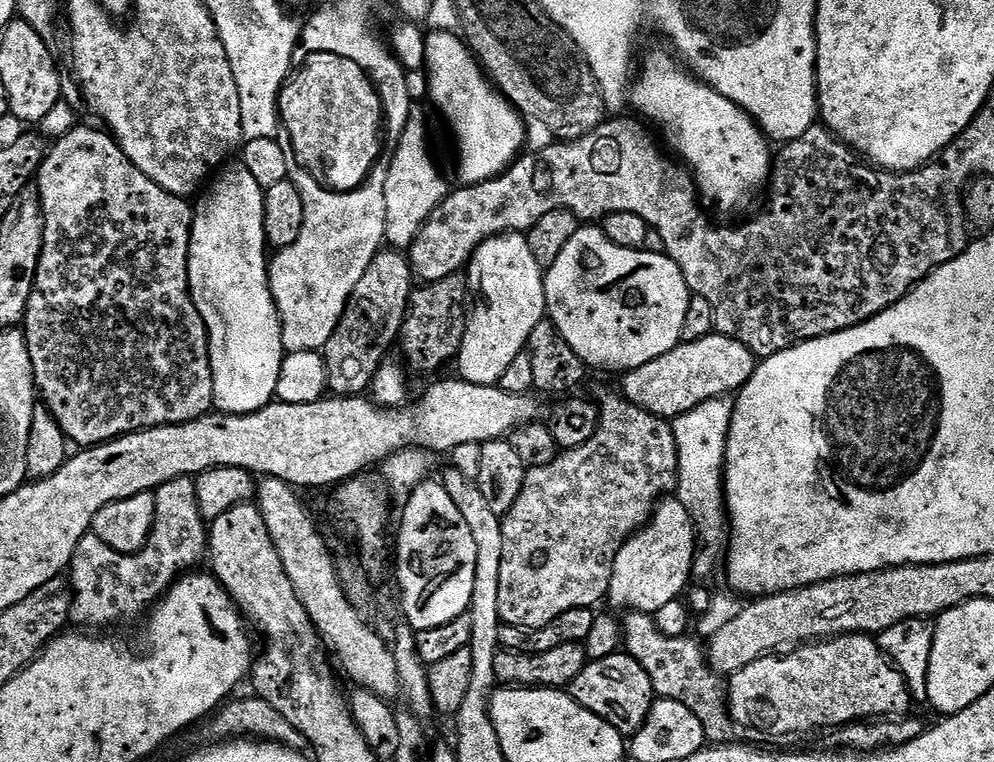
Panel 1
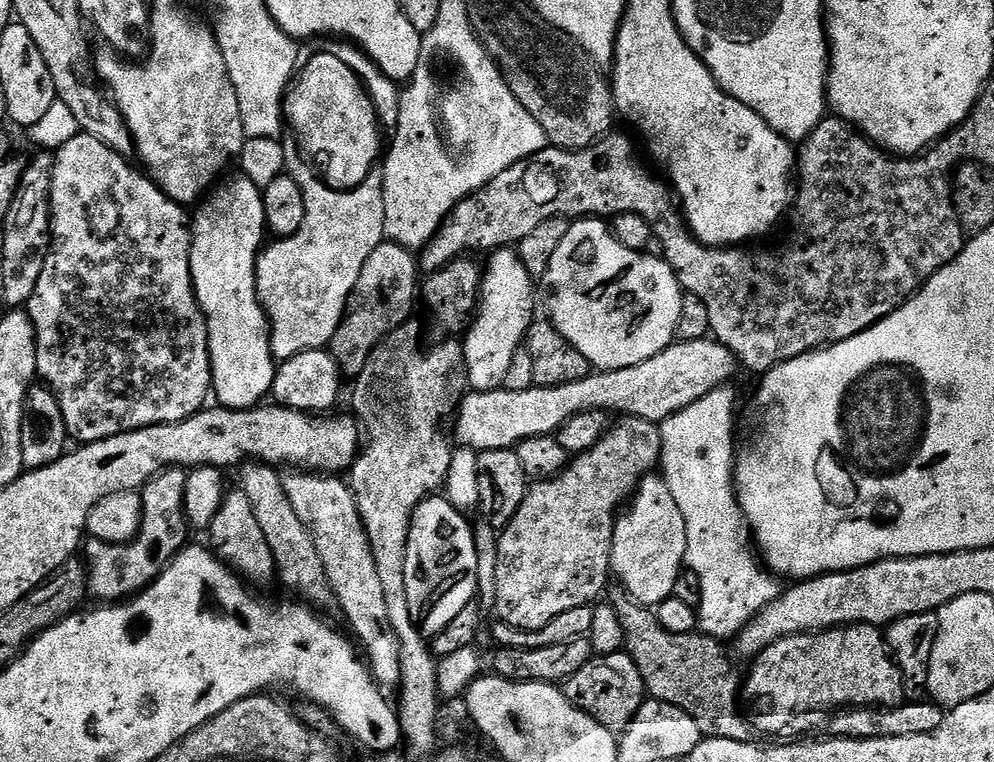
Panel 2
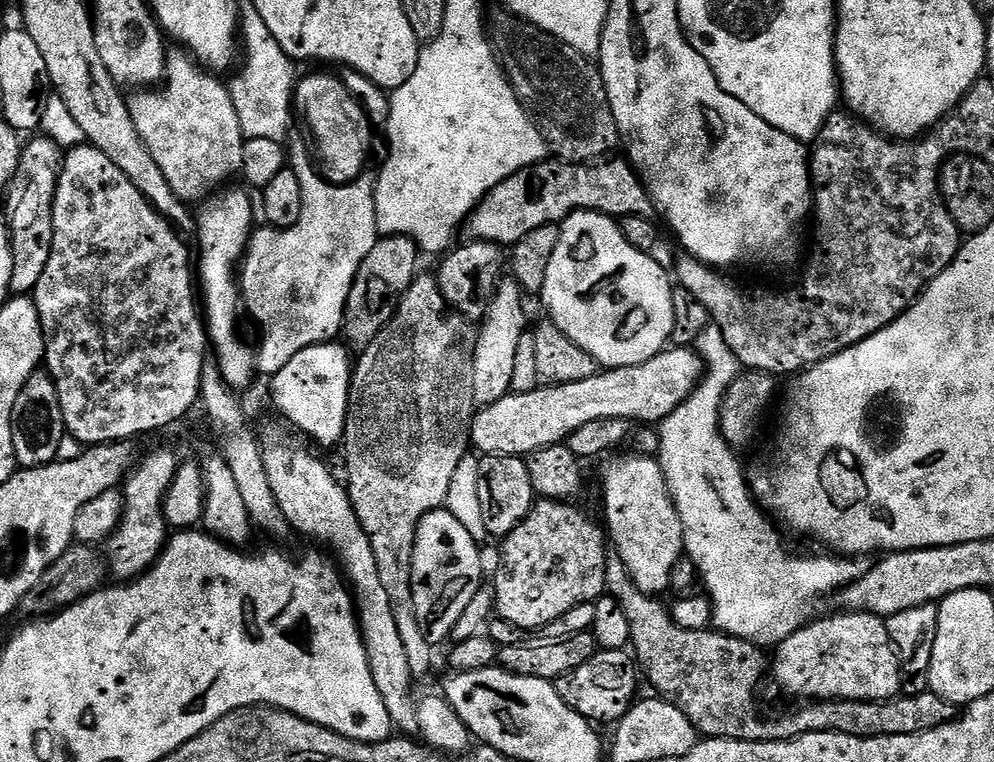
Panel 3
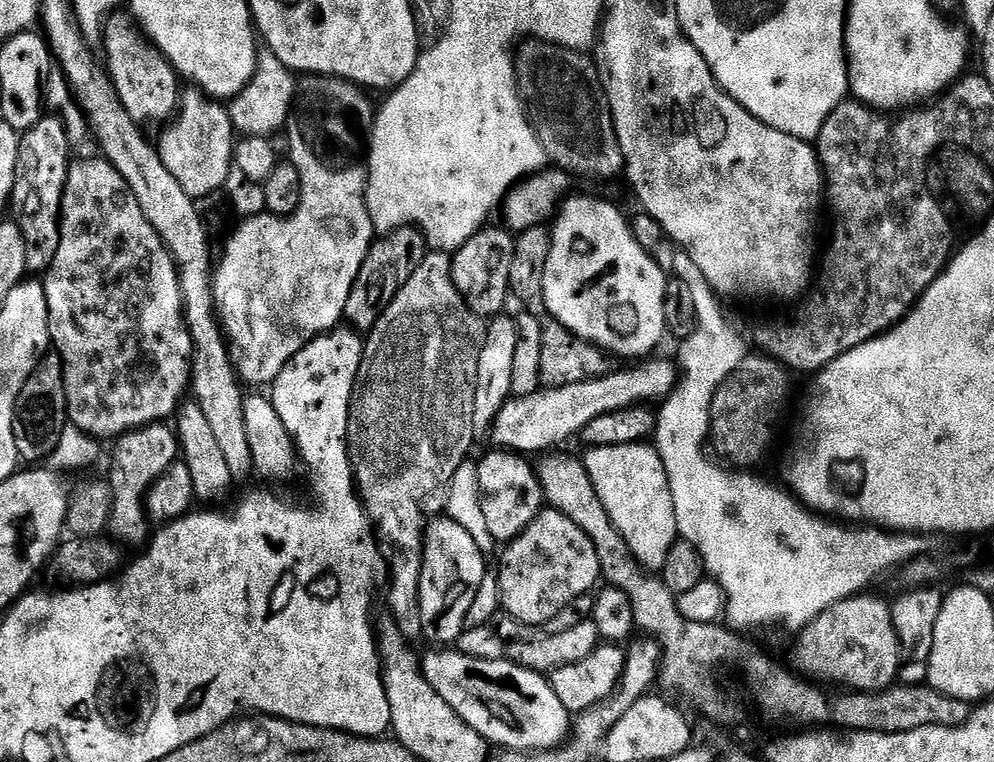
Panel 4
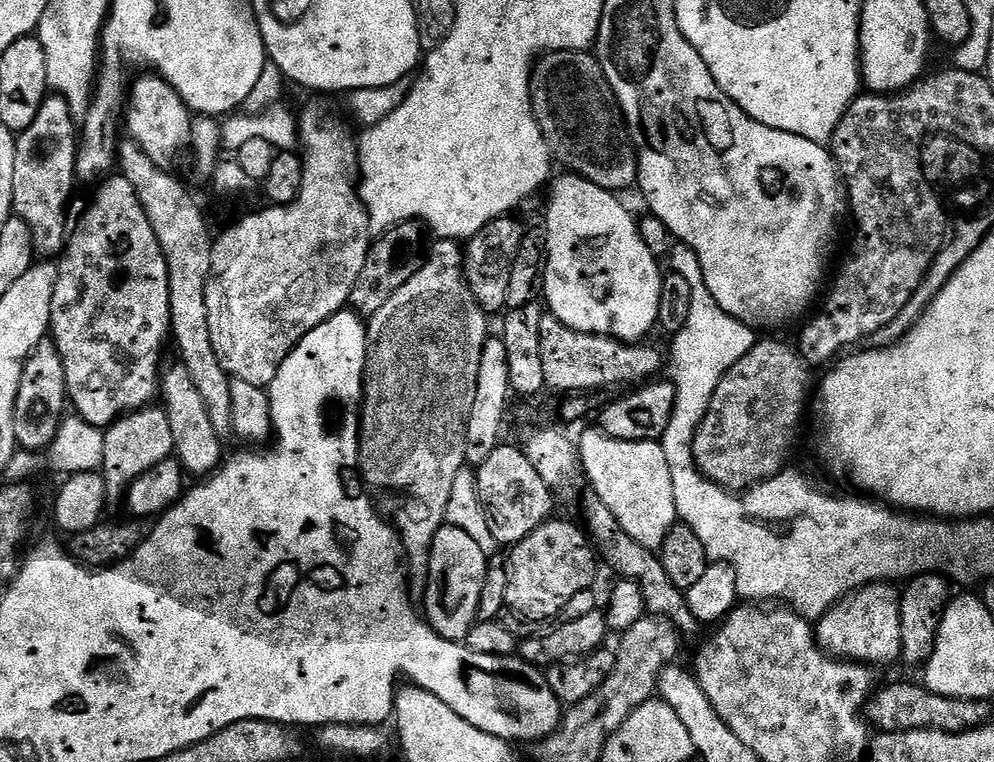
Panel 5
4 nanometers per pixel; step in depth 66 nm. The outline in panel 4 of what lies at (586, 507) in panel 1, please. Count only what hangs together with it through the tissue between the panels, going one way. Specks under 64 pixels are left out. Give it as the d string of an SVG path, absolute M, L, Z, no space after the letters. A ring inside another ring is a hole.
M545 507L541 510L534 518L534 522L530 522L530 526L526 526L526 530L522 530L522 534L505 548L508 549L504 552L504 561L498 565L500 603L503 611L523 624L543 626L566 606L570 606L574 598L589 595L601 583L602 573L598 562L598 550L594 550L594 542L570 518L566 518L566 514L562 514L556 508Z

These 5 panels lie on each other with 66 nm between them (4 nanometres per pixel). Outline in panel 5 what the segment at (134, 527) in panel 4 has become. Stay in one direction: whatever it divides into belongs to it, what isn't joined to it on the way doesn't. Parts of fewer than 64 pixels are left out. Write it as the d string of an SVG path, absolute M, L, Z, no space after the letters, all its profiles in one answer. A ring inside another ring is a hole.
M160 406L139 408L137 412L120 417L105 431L104 441L106 454L102 454L102 475L108 491L108 504L112 506L127 497L128 488L139 476L169 459L174 452L170 421Z

